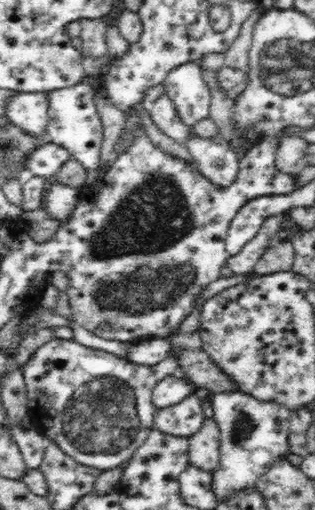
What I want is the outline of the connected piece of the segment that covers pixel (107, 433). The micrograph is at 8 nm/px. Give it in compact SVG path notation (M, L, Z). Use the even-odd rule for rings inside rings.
M57 337L38 348L20 369L23 372L28 405L39 408L39 411L35 411L35 415L45 426L43 435L55 442L76 462L101 471L113 469L127 462L143 440L147 439L149 432L154 429L152 395L155 384L167 376L183 378L175 352L170 352L157 365L144 366L99 349L85 347L74 339Z

